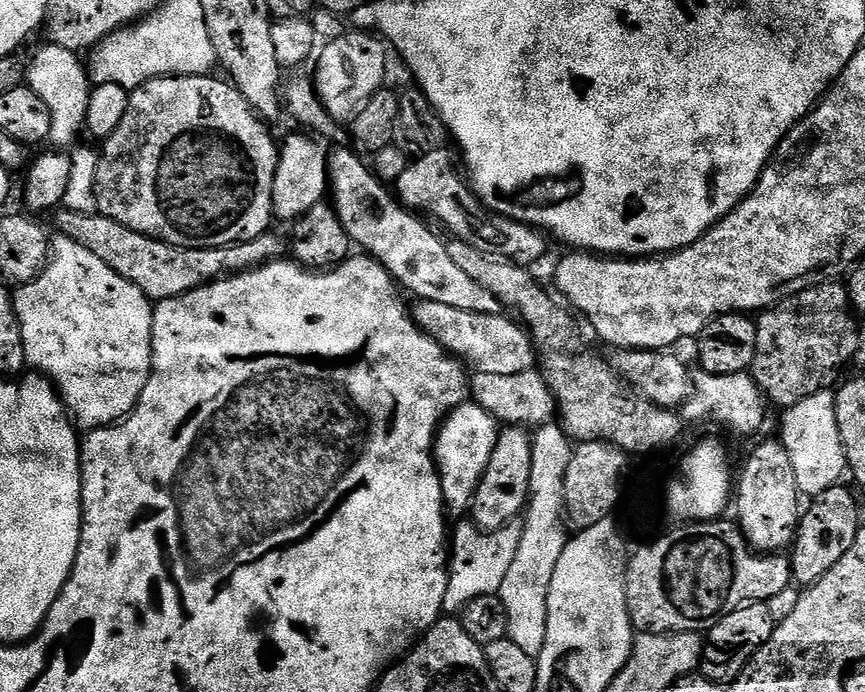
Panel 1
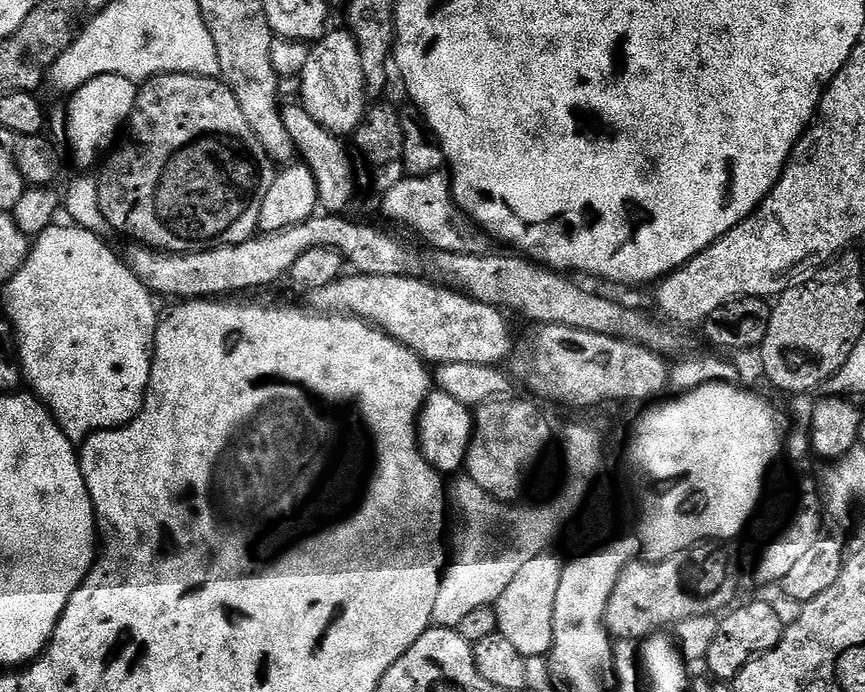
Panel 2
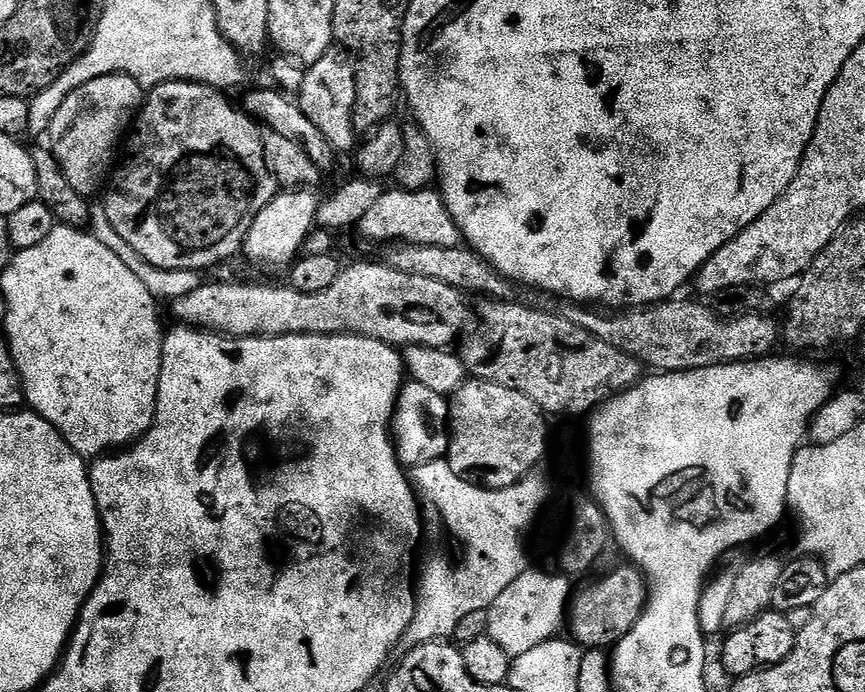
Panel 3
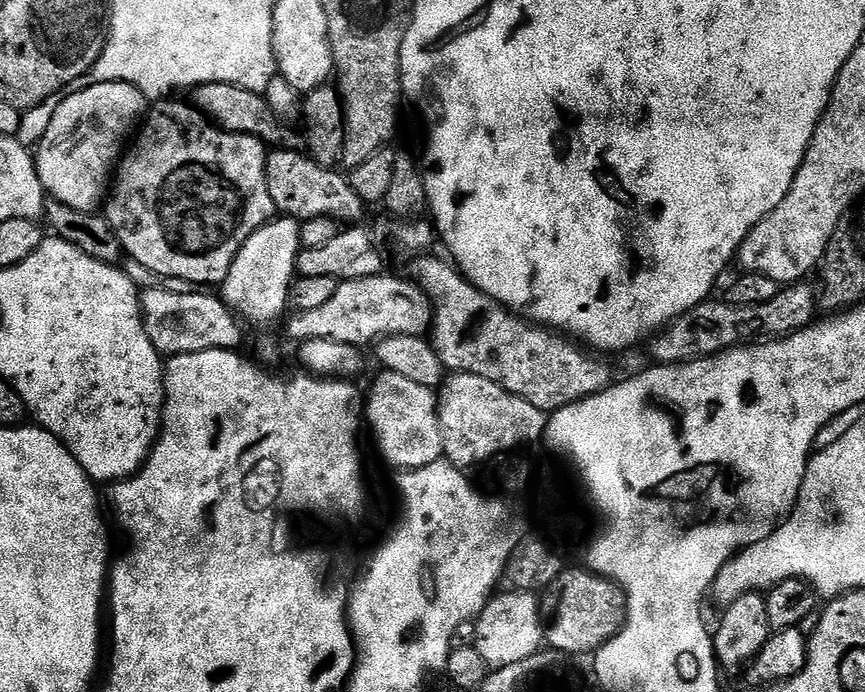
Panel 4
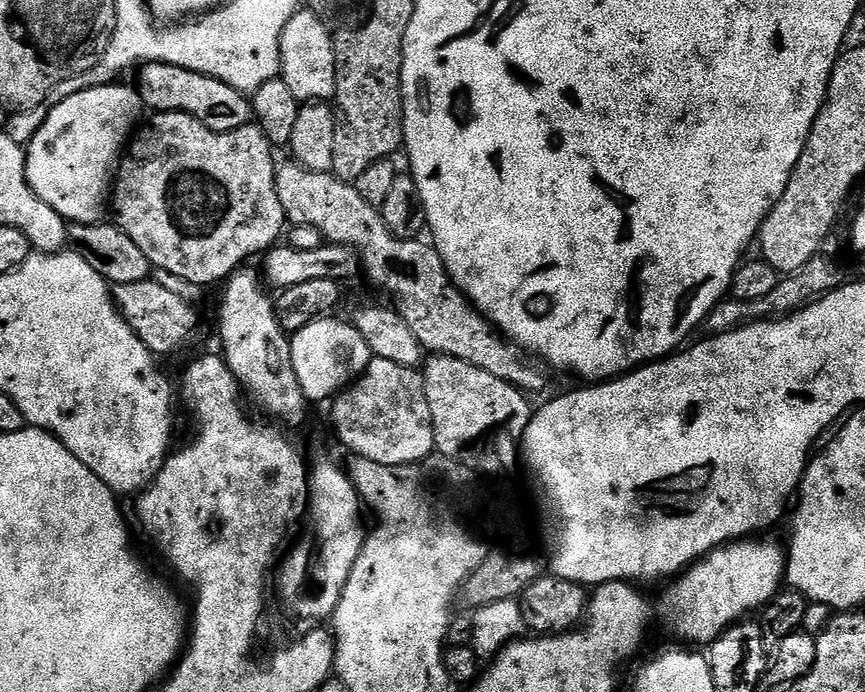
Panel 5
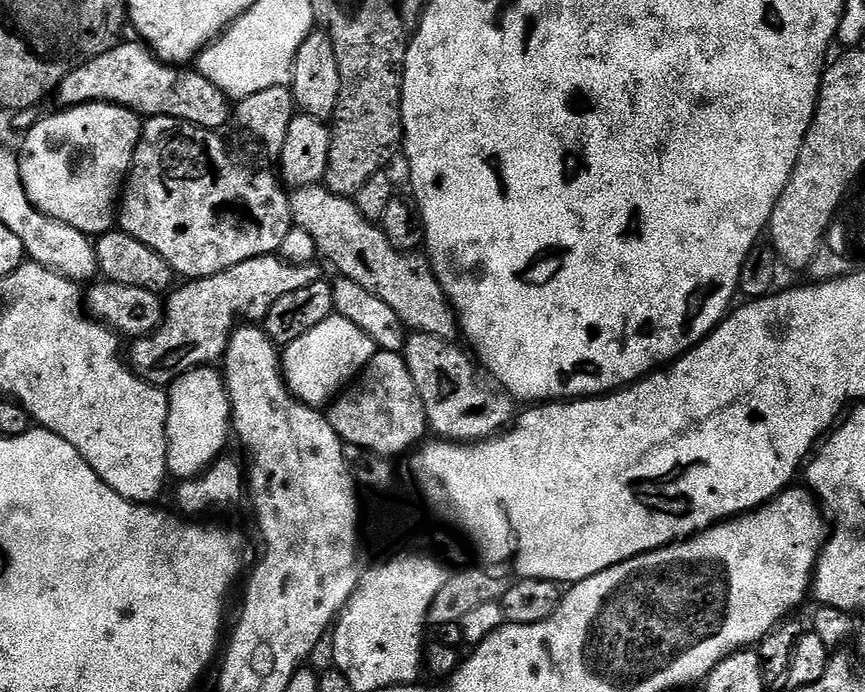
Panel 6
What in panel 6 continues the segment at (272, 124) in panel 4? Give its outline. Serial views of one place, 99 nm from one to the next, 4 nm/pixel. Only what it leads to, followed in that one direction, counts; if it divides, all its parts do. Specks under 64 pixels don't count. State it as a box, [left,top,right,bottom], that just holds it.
[54,42,230,130]

